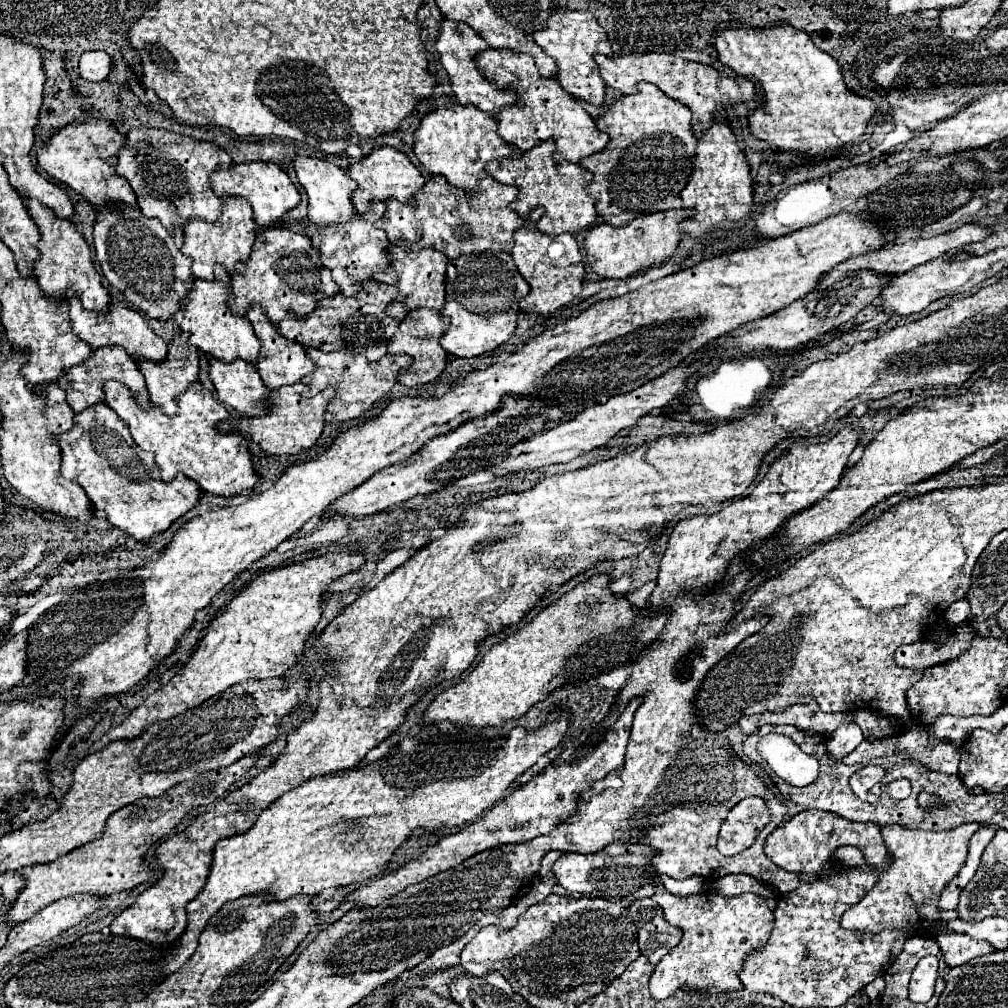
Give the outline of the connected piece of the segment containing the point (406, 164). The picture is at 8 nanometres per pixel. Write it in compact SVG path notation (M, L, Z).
M388 145L372 149L360 161L352 163L348 167L348 171L350 171L350 177L358 183L358 187L352 195L354 207L358 207L358 211L366 211L370 201L386 201L388 197L396 197L402 203L412 203L414 191L424 185L422 173L414 167L414 163L408 159L408 155L404 155L402 151L388 147Z

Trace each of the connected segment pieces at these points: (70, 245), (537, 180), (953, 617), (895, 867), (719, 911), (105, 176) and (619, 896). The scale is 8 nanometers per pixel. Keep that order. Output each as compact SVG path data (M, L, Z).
M24 199L24 203L26 203L26 209L30 211L32 221L36 223L42 235L38 241L40 259L34 267L34 275L38 275L38 285L42 287L42 291L54 299L66 299L66 289L68 285L72 285L84 309L106 311L110 305L110 295L102 287L100 273L94 269L94 263L92 263L90 247L86 239L82 237L82 233L78 233L76 223L70 219L58 219L54 211L50 211L50 207L42 207L42 203L38 203L36 199Z
M554 139L542 141L538 147L522 153L522 159L500 159L498 163L486 163L486 173L502 183L516 185L520 195L512 207L520 215L528 215L530 209L542 205L546 211L536 223L536 227L546 235L572 233L592 227L596 223L596 209L586 185L592 181L592 171L580 167L578 163L554 163Z
M966 599L954 603L952 607L948 607L946 611L946 619L952 623L952 625L958 625L958 623L964 623L968 619L968 609L962 609L962 607L970 607L970 603Z
M966 823L950 831L922 831L908 827L882 827L884 843L892 855L890 867L886 867L874 885L866 893L866 897L850 907L842 915L842 927L854 931L882 931L882 929L914 929L918 933L930 933L936 929L936 941L940 945L942 955L946 957L948 967L962 965L974 957L988 955L994 951L990 943L976 941L962 933L946 931L946 923L956 919L956 911L940 911L938 899L946 883L962 869L968 855L968 839L974 831L978 831L980 823Z
M658 881L656 883L656 903L658 907L662 907L664 911L664 919L676 927L680 927L684 931L682 941L678 943L678 947L674 947L658 965L654 975L650 977L650 993L654 999L666 999L670 997L676 989L680 987L688 987L700 993L708 993L708 995L716 995L716 993L724 993L724 991L738 991L742 989L742 981L738 977L748 953L752 953L758 945L766 943L766 939L770 937L770 931L774 929L774 915L768 909L766 901L754 893L742 893L736 897L722 897L722 895L712 895L712 893L700 893L700 895L690 895L686 899L674 897L672 893L668 893L664 889L664 885Z
M78 119L64 129L58 129L46 145L38 149L38 167L86 197L96 209L108 207L110 203L116 203L118 207L136 207L136 195L130 183L116 173L118 151L122 145L124 135L120 135L108 119Z
M610 843L610 847L604 847L602 851L590 855L564 853L554 863L554 873L558 877L558 885L562 885L572 893L584 897L604 897L612 903L618 903L626 897L626 901L632 903L636 899L654 895L654 881L658 879L658 873L650 863L654 855L656 851L652 847Z

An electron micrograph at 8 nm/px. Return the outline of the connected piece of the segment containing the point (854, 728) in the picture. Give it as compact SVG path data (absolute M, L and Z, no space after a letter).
M850 723L850 725L842 725L838 727L834 733L828 735L828 741L826 741L826 755L840 763L844 755L852 753L860 743L864 741L864 735L860 731L860 727L856 723Z

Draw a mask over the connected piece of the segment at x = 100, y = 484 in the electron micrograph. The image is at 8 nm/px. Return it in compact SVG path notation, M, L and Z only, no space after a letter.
M96 403L94 407L88 407L86 411L74 415L74 427L54 437L62 451L62 469L60 469L62 477L74 479L86 491L94 509L104 511L108 521L114 527L126 531L138 541L148 541L152 535L166 531L180 515L194 509L200 501L202 491L198 483L194 483L192 479L186 479L186 475L176 475L168 483L160 479L158 467L156 465L150 467L152 459L134 443L128 427L122 423L122 419L118 419L118 415L106 403Z

